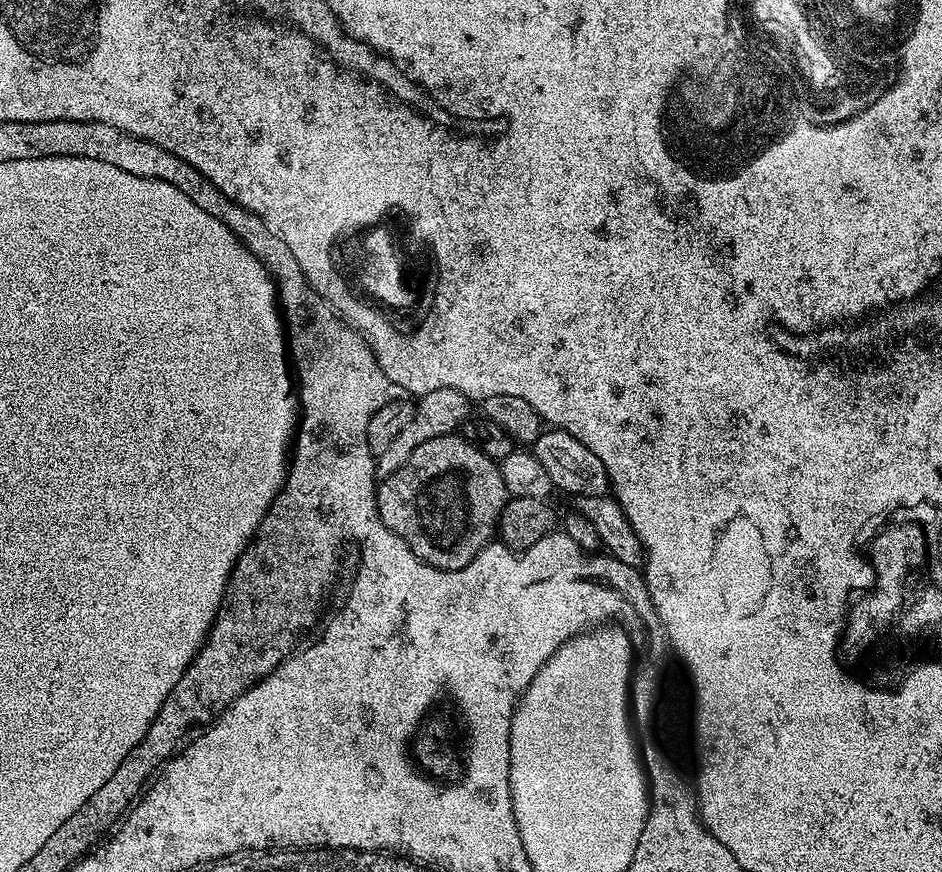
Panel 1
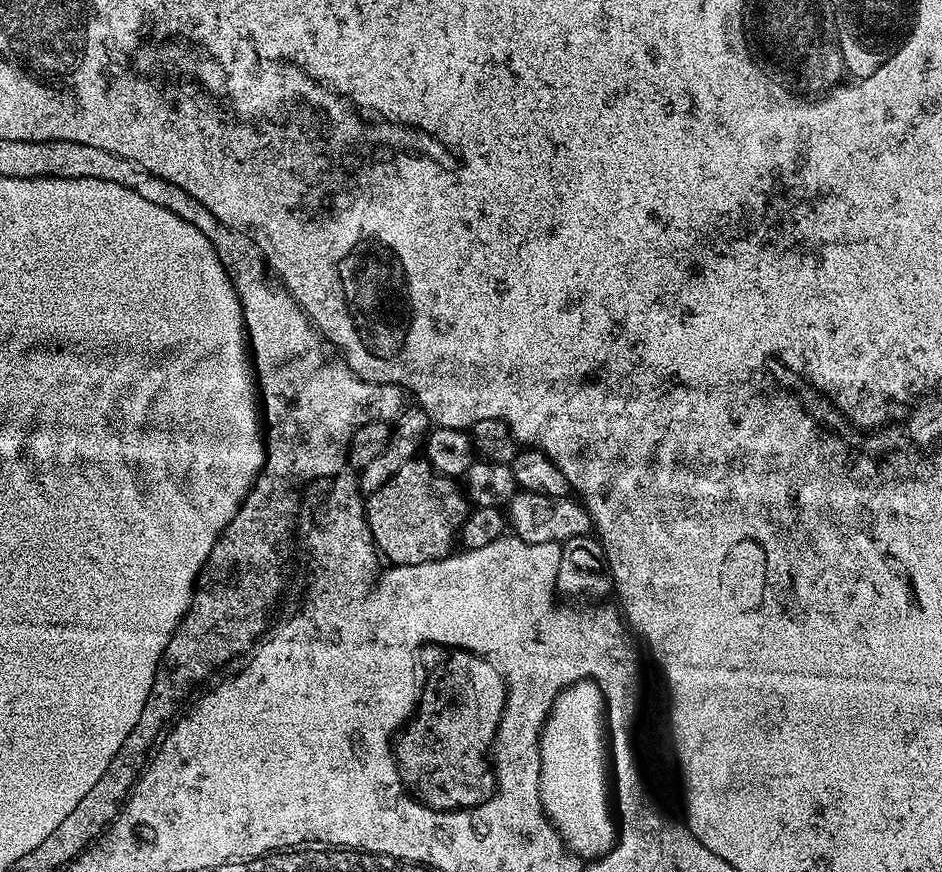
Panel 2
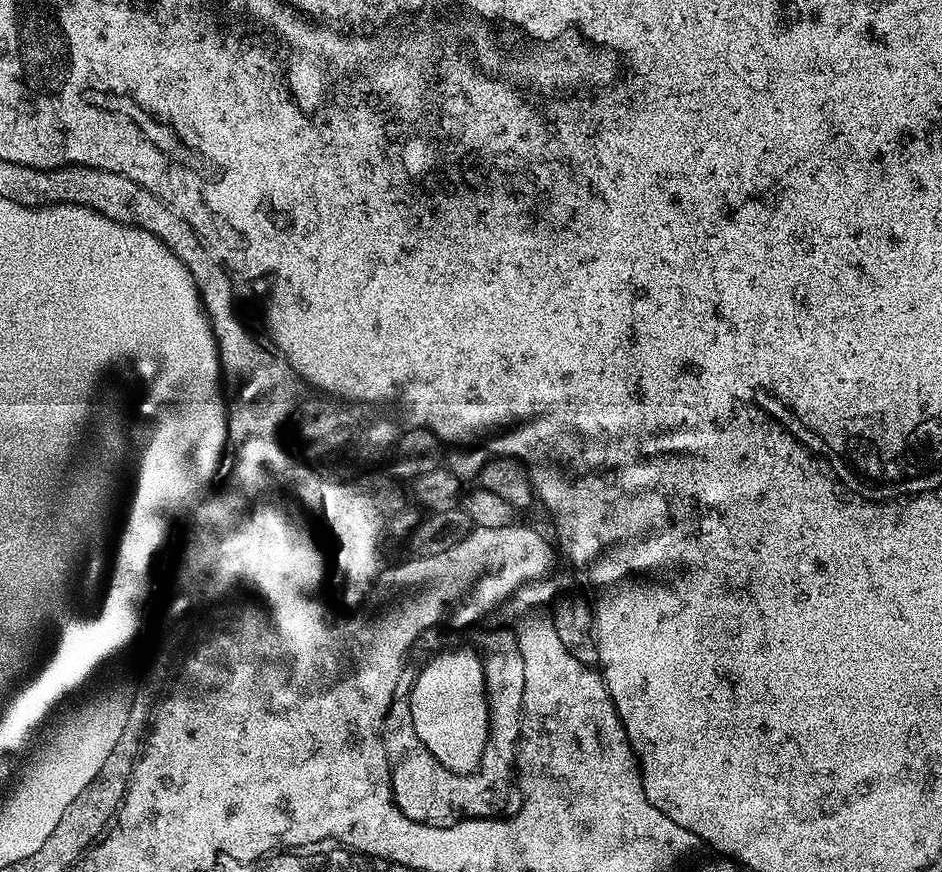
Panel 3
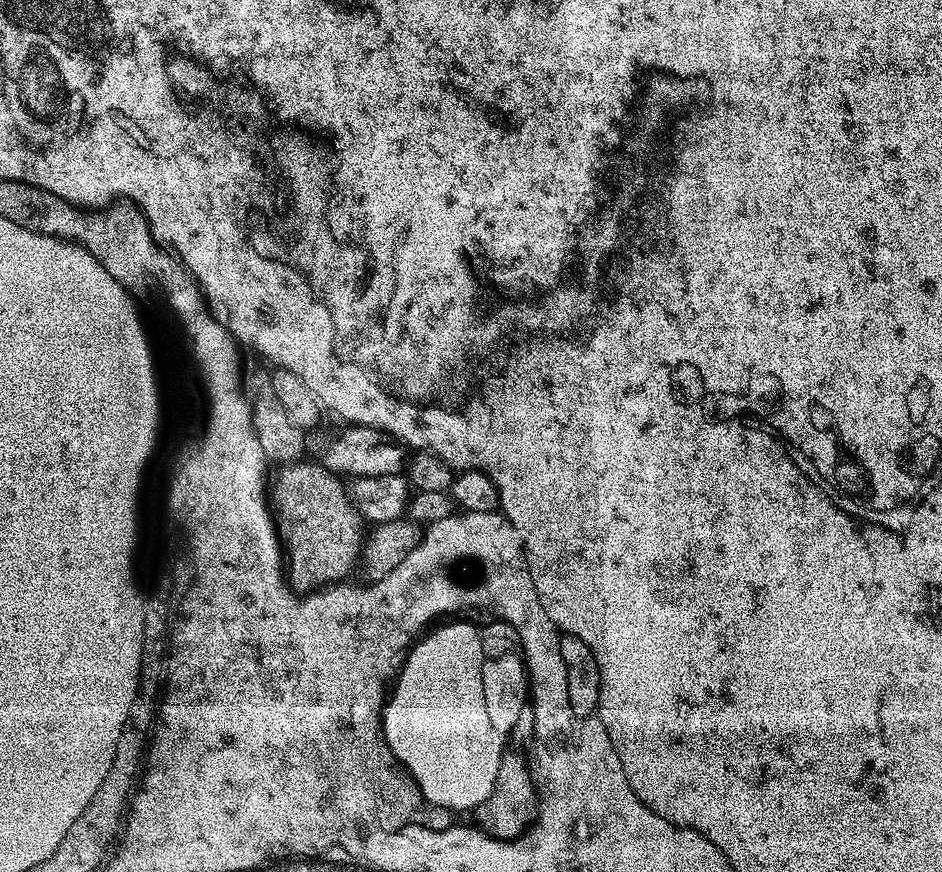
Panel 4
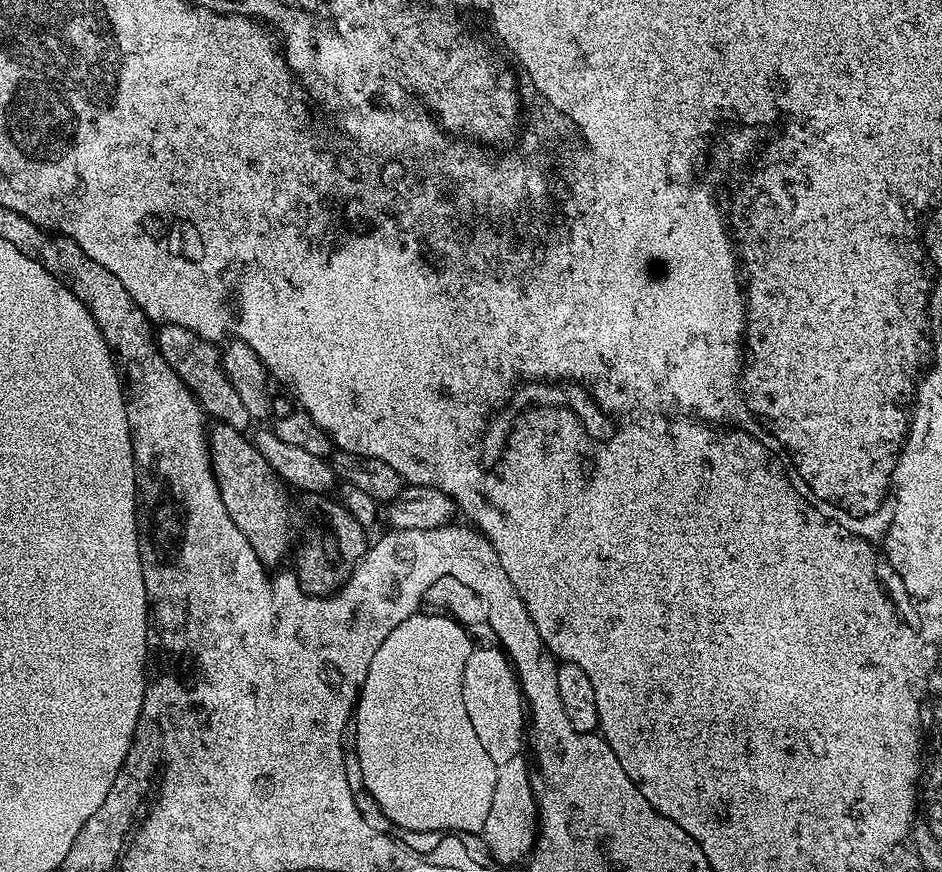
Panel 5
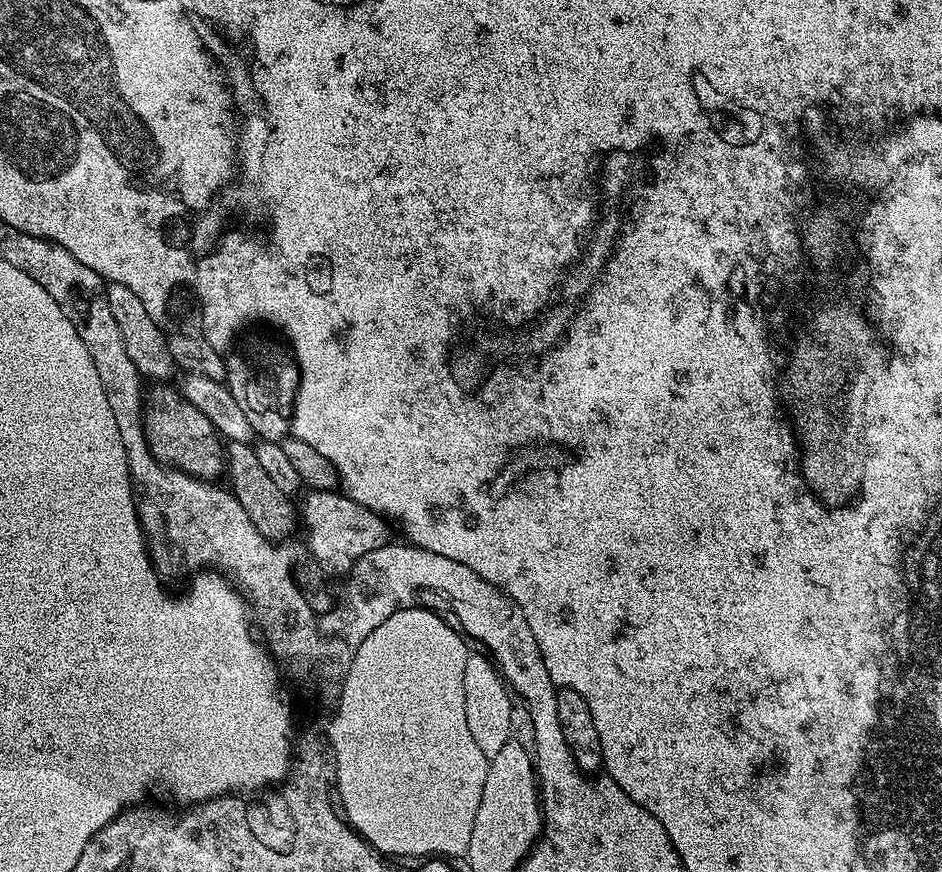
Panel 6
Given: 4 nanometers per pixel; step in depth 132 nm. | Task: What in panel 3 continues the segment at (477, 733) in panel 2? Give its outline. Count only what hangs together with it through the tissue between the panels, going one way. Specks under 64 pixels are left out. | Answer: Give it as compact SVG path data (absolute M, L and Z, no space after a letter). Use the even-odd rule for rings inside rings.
M508 630L495 631L490 642L482 645L482 663L484 666L484 683L488 689L488 741L483 758L475 772L461 774L447 769L426 750L422 738L407 734L400 740L400 756L393 755L392 765L392 797L406 818L419 824L434 826L450 826L461 824L463 820L490 820L515 816L524 804L524 796L516 778L516 753L522 730L522 714L524 713L524 691L526 690L526 662L522 662L520 641Z

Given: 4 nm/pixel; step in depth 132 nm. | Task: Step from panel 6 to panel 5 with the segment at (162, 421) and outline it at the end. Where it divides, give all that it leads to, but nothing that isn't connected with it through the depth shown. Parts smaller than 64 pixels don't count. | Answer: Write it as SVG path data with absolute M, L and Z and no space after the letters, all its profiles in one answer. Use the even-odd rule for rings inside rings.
M216 422L211 425L206 439L212 456L212 477L216 479L222 506L226 506L226 514L230 514L234 526L242 530L254 554L264 556L265 562L271 562L276 560L280 548L286 546L284 507L290 503L289 489L270 462L258 454L251 439L244 435L241 429L229 424Z

